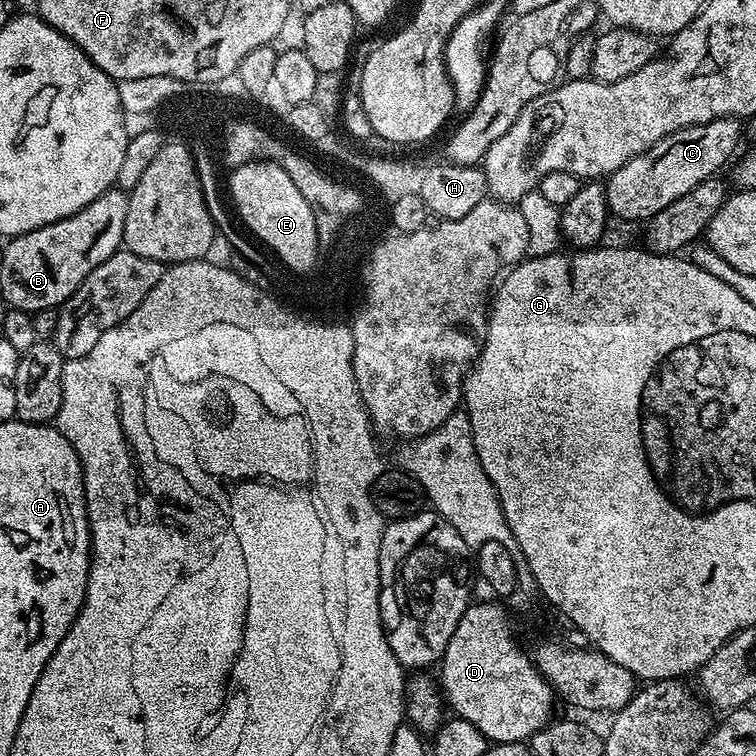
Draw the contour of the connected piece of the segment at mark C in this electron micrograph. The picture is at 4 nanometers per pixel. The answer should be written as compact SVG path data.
M727 116L705 124L679 128L674 134L662 138L662 142L630 158L626 166L607 177L611 215L625 222L651 220L654 214L658 214L658 210L666 210L670 202L682 198L682 194L690 194L690 190L694 190L694 186L698 186L703 180L713 179L719 173L716 171L728 159L731 161L737 155L736 147L740 144L740 136L742 140L741 121Z

